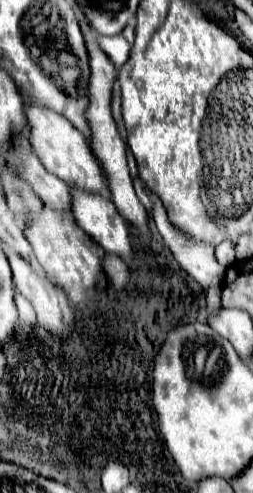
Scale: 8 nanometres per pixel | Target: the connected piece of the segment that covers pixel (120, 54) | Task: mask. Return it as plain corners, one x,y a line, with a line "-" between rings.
103,35
103,37
99,37
99,43
103,45
103,51
107,51
107,55
113,59
115,67
121,69
129,57
129,51
131,51
127,39
123,35
113,35
113,37

